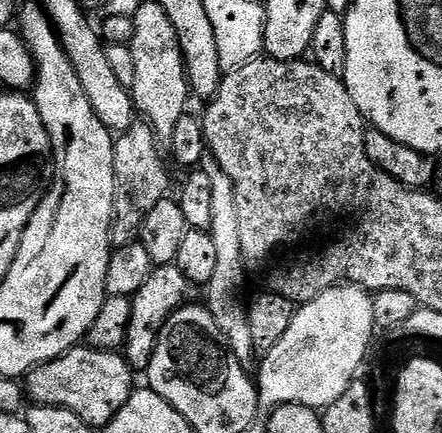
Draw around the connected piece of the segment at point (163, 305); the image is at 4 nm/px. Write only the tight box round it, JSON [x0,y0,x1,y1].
[123,263,195,374]

